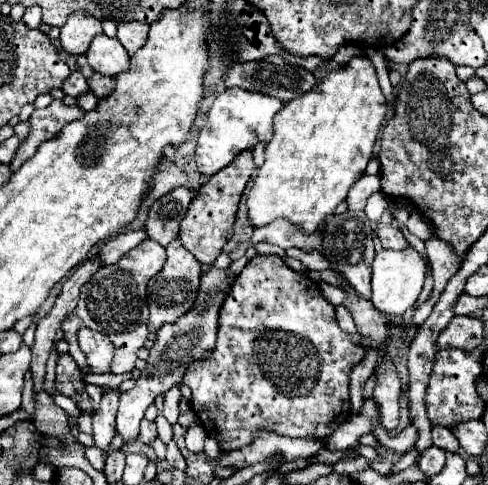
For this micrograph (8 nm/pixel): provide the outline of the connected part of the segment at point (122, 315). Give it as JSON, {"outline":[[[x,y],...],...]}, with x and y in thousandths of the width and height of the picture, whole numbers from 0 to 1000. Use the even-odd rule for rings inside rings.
{"outline":[[[311,495],[291,499],[275,515],[266,515],[246,540],[230,548],[205,553],[180,581],[172,581],[164,598],[164,619],[160,631],[139,656],[131,660],[131,697],[143,713],[139,730],[156,742],[156,751],[180,767],[180,755],[172,746],[172,730],[160,713],[160,680],[164,676],[189,676],[197,685],[221,689],[221,697],[234,709],[234,742],[230,742],[230,767],[234,771],[258,771],[275,763],[279,746],[279,726],[295,713],[299,693],[303,693],[303,627],[299,627],[299,586],[303,577],[332,557],[340,540],[340,515]]]}

